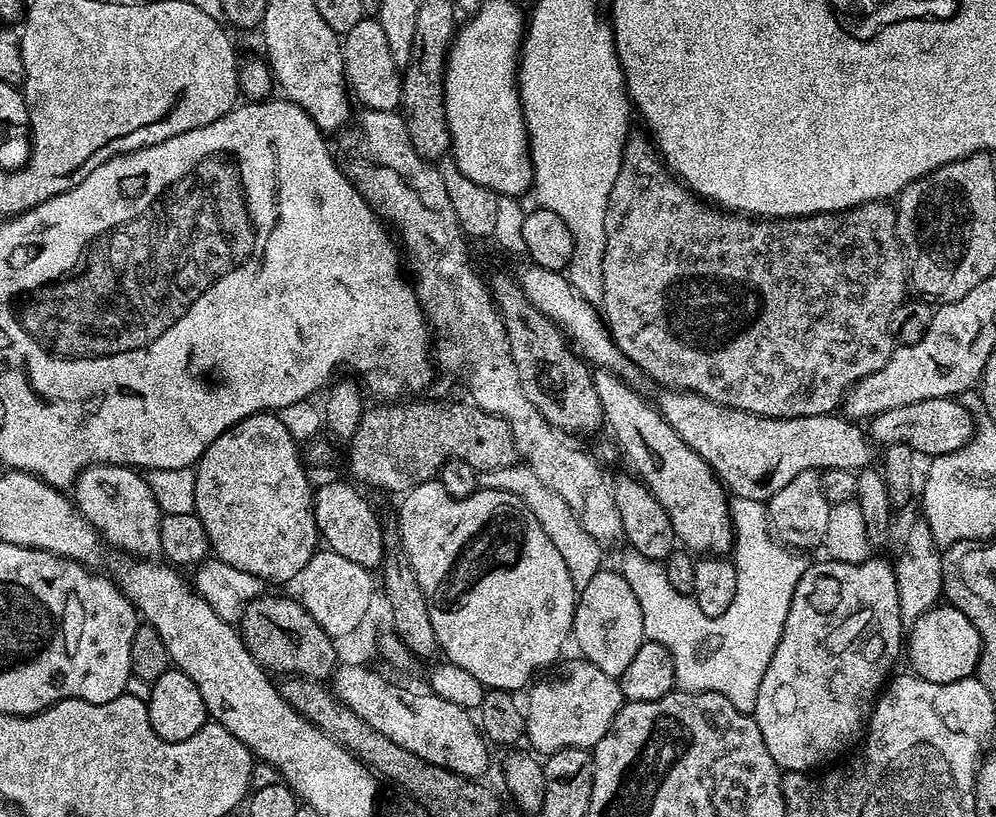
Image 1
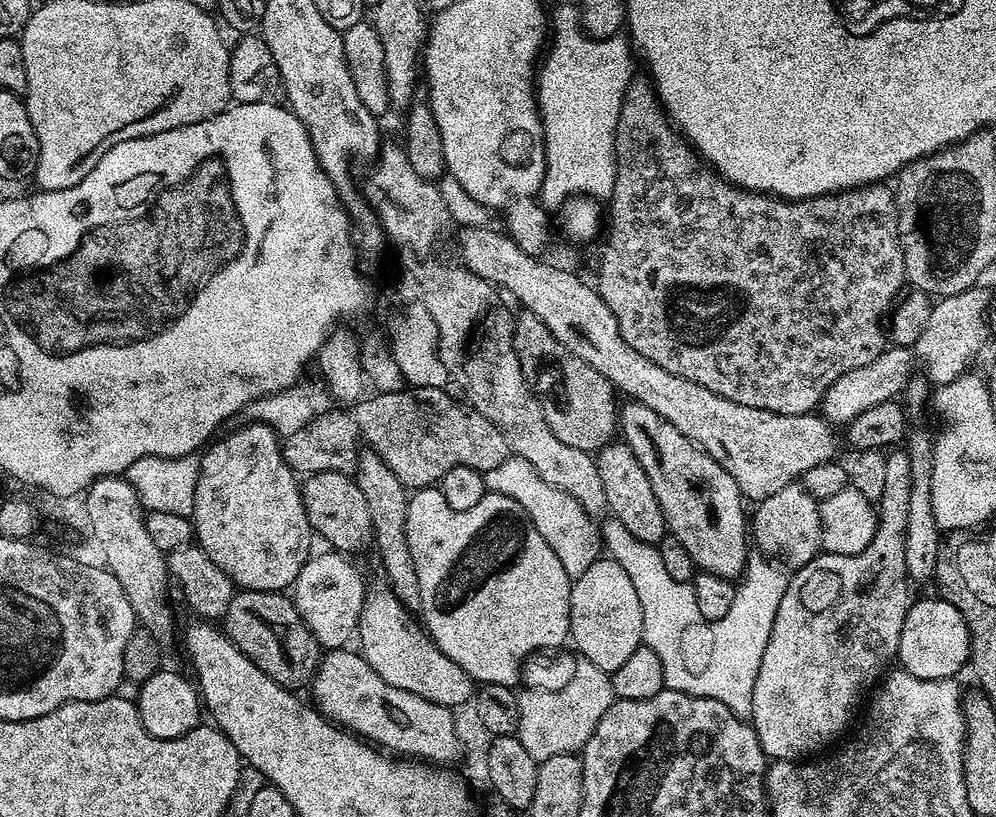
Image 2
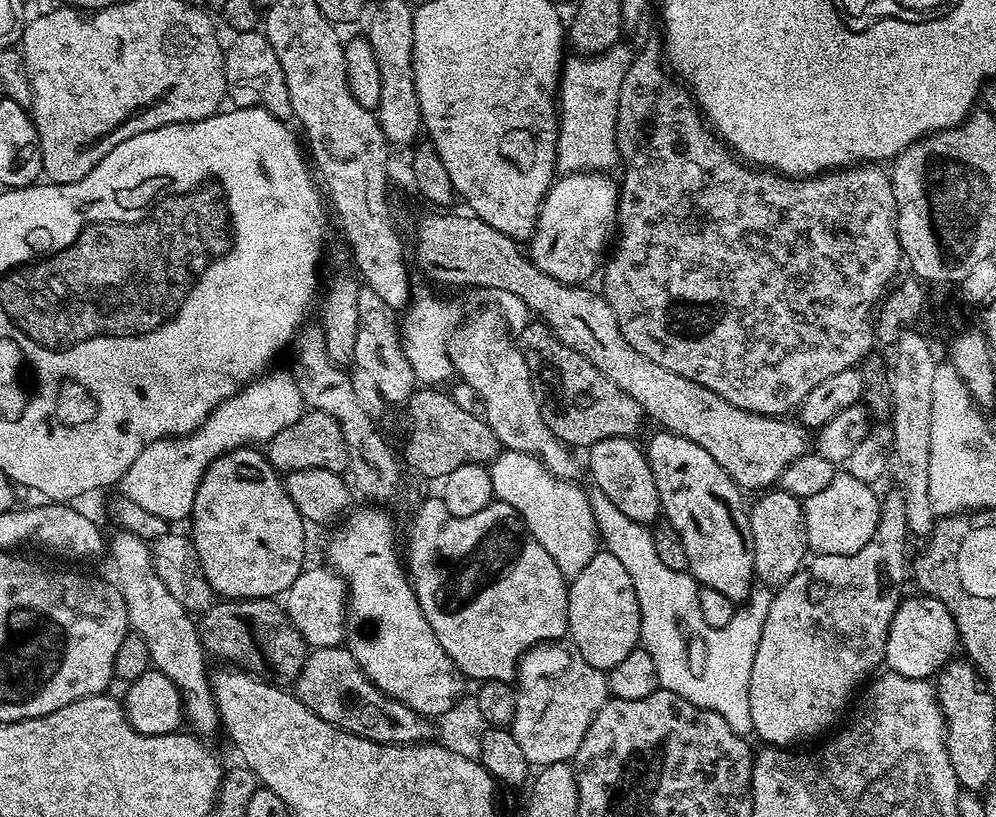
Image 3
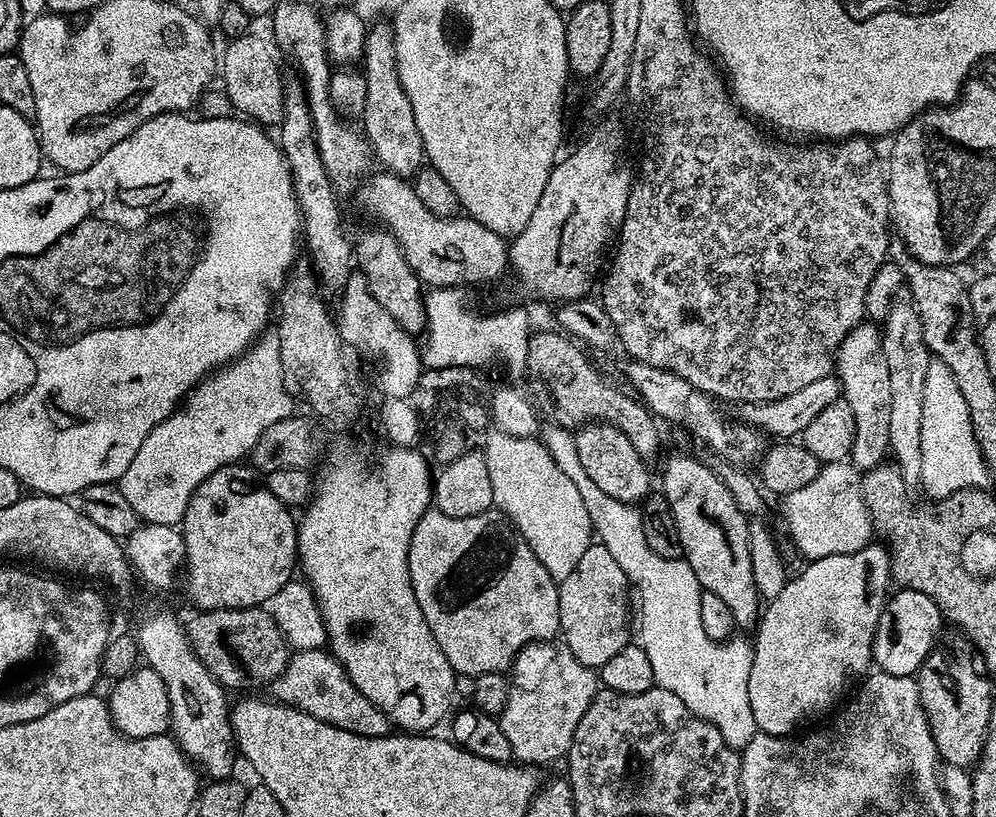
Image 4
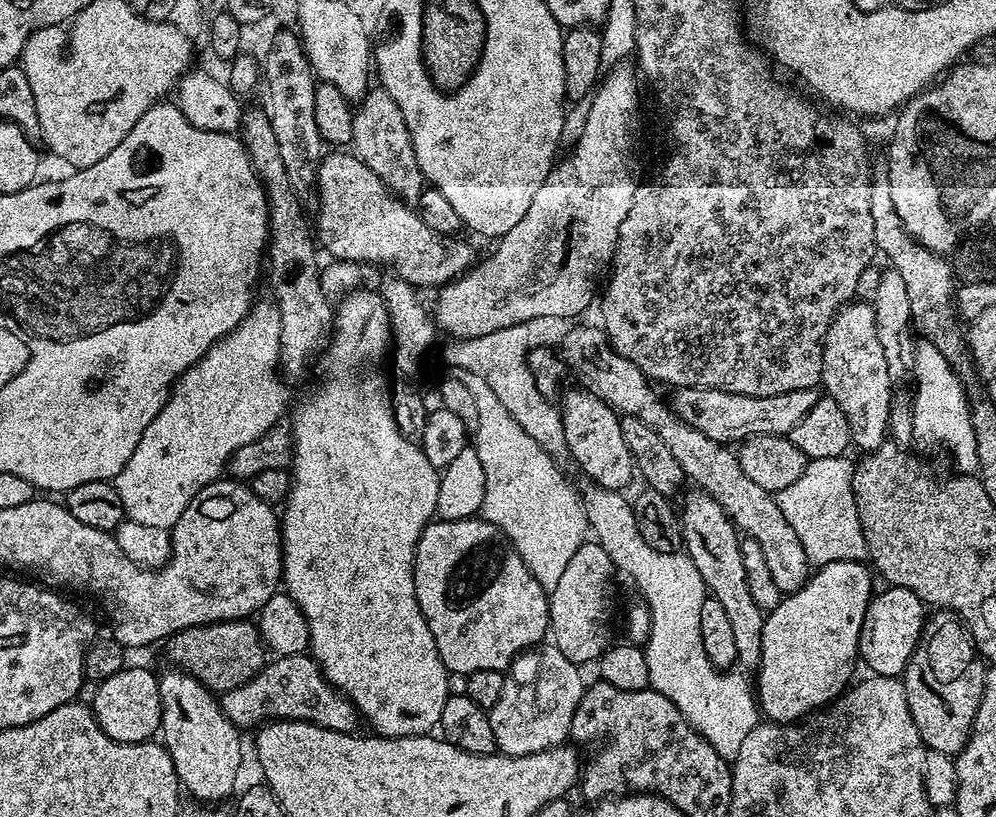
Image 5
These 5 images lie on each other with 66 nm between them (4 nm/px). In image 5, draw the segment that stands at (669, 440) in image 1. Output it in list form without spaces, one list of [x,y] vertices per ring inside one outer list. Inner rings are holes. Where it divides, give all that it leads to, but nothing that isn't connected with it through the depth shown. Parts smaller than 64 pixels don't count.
[[[703,490],[692,491],[694,492],[684,500],[684,508],[682,504],[683,551],[694,562],[698,574],[702,574],[705,589],[718,602],[722,602],[722,610],[726,610],[726,615],[730,618],[739,667],[744,670],[759,669],[762,658],[762,626],[766,612],[758,606],[758,602],[754,602],[754,594],[750,592],[740,549],[741,533],[714,497]]]

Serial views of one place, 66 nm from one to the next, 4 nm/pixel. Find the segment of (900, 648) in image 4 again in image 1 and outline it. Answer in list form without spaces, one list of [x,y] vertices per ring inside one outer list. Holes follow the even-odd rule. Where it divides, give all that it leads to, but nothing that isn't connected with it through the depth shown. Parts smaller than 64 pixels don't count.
[[[937,606],[920,616],[911,627],[906,638],[906,660],[907,656],[912,663],[911,671],[926,682],[945,684],[967,680],[980,667],[980,635],[962,610]]]

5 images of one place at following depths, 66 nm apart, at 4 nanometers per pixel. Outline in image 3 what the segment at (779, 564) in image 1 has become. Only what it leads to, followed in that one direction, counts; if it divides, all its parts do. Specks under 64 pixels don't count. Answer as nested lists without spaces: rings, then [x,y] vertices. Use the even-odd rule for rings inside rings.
[[[595,487],[588,492],[588,501],[599,543],[626,566],[633,579],[641,612],[640,639],[650,658],[654,658],[660,688],[677,692],[686,702],[694,702],[694,706],[722,714],[722,718],[730,722],[730,730],[747,737],[752,732],[750,666],[754,666],[758,638],[762,638],[762,626],[773,593],[767,587],[757,587],[746,603],[737,607],[734,618],[730,618],[726,626],[706,626],[706,618],[702,618],[702,610],[698,610],[701,585],[691,572],[670,570],[670,566],[658,558],[649,525],[634,522],[634,518],[622,514],[622,510]]]

